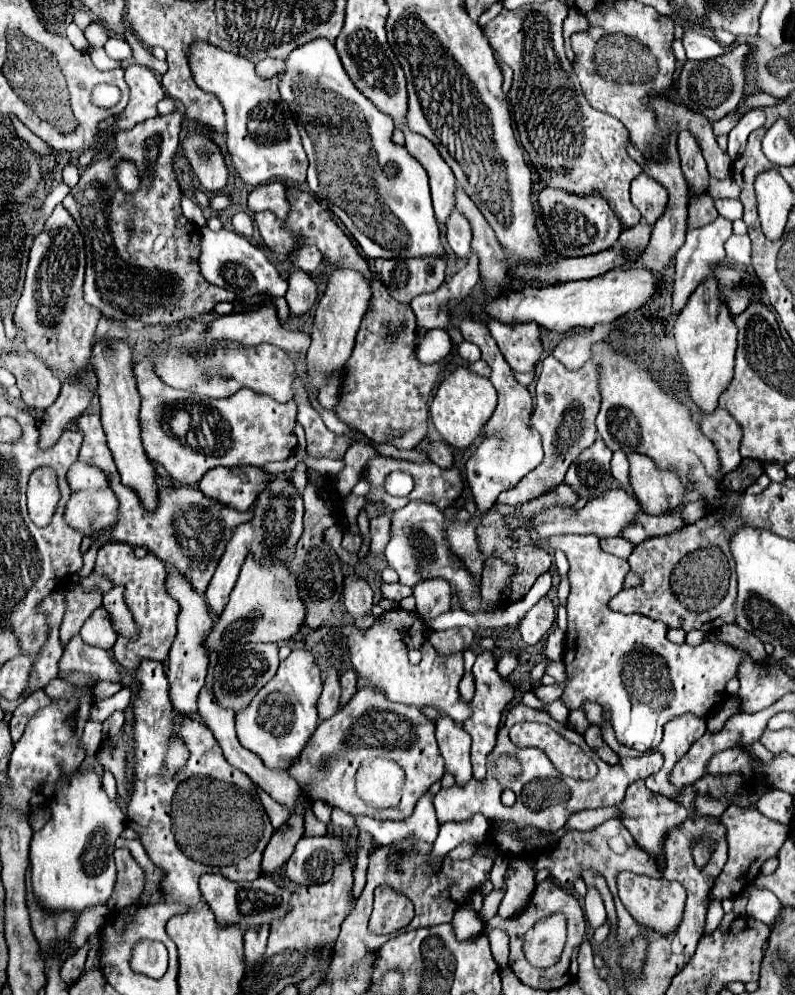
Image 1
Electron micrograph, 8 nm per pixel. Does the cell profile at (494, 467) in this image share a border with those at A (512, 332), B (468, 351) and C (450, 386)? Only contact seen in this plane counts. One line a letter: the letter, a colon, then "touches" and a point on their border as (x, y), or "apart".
A: touches (498, 346)
B: touches (475, 345)
C: touches (495, 405)

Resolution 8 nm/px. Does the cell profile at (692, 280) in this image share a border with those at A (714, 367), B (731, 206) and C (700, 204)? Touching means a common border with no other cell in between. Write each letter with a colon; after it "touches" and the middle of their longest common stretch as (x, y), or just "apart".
A: touches (691, 295)
B: touches (726, 218)
C: touches (703, 226)

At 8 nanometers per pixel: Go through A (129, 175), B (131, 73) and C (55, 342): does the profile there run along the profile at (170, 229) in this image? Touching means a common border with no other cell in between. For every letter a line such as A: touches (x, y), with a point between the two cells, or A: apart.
A: touches (137, 172)
B: touches (137, 124)
C: touches (81, 234)

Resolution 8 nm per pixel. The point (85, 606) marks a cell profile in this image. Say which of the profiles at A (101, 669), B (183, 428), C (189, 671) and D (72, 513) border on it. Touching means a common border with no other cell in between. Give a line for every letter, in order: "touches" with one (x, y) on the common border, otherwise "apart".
A: touches (70, 638)
B: apart
C: apart
D: apart

